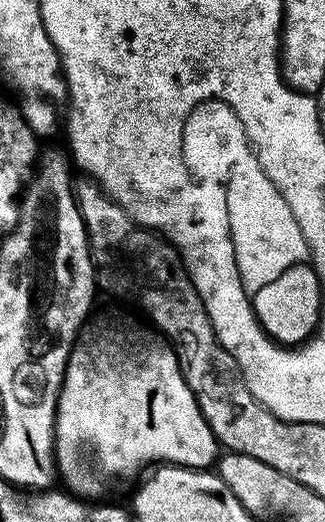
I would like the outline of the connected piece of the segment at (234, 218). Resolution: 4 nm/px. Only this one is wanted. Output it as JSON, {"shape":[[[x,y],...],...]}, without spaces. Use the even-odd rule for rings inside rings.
{"shape":[[[243,158],[229,177],[227,211],[236,267],[246,292],[251,293],[274,281],[288,267],[303,264],[309,258],[308,243],[294,211],[257,160]]]}

